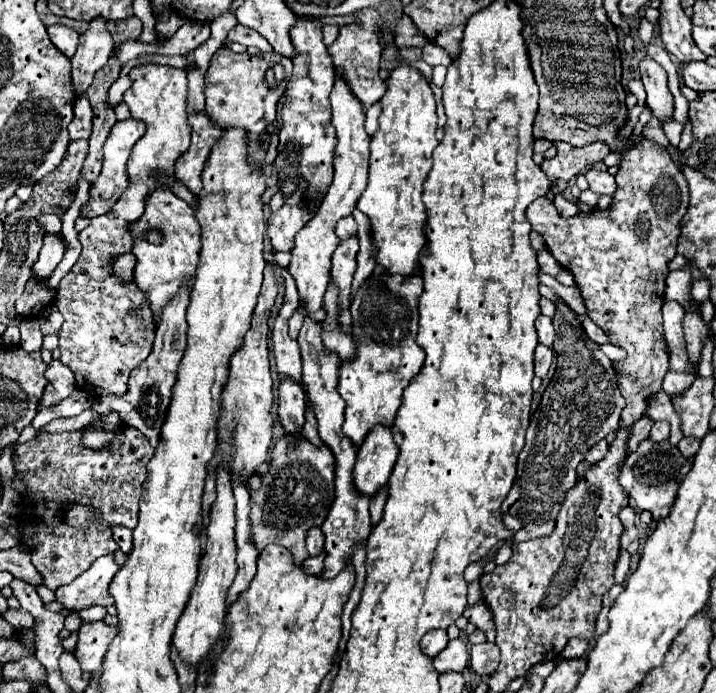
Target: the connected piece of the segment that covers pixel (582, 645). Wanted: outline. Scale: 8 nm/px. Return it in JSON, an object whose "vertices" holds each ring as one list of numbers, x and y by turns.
{"vertices":[[569,640,569,644,565,646,565,650,561,654,563,654,563,658,579,658,587,652,587,648,589,648,589,642,585,642,585,640]]}

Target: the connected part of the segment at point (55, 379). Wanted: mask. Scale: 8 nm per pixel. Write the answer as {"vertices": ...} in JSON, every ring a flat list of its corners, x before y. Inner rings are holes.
{"vertices":[[53,360,49,366,47,366,47,388,43,392,43,398,41,398,41,408,53,408,57,406,59,402,63,402,65,398,69,398,69,394,75,390,75,376,73,372,61,364,59,360]]}

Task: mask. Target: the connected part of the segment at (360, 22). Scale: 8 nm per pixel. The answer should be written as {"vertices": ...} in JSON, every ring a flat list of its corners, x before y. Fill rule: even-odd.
{"vertices":[[363,8,355,12,355,22,345,24,339,28,337,40,329,46,329,54,333,56,333,64,337,68,337,76,347,82,353,96,361,102,363,110,373,106,381,100,385,92,385,84,379,78,379,58,381,58,381,44,379,44,379,28,381,28,381,14,375,8]]}

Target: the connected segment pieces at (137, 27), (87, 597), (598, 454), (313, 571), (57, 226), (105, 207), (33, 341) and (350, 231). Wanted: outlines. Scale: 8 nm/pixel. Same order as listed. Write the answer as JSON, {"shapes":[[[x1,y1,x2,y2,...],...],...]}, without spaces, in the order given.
{"shapes":[[[135,16,125,18,125,20,109,20,107,26,115,44,129,40,129,38,139,38,141,34,141,20]],[[107,554,97,558,89,570,77,576,71,584,57,588,57,602,61,602,67,610,83,610,89,606,111,606,113,596,109,594,109,584,117,572,115,554]],[[601,440,599,444,595,444,595,446,587,452,587,456,585,456,587,466,595,466,599,460,603,460,605,454,607,454,607,450,609,450,609,444,607,444,605,440]],[[323,550,321,554,316,557,308,557,302,564,303,568,307,570,309,575,317,575,322,572,323,562,325,559,326,553]],[[43,214,41,216,41,226,49,234,59,234,61,232,61,220,55,214]],[[129,118,129,120,121,120,121,122,115,122,105,146,103,146,103,152,105,152,105,158,103,158,103,170,101,170,101,176,97,178,97,184,91,186,91,200,81,208,81,216,87,216,87,218,95,218,95,216,101,216,105,212,109,212,113,208,113,204,119,200,119,196,127,190,129,186,129,176,127,176,127,160,131,156,131,150,135,146,135,142,145,134,145,124,141,124,139,120,135,118]],[[23,320,19,330,21,330,21,346,25,346,25,350,39,350,41,348,43,334,39,330,37,320]],[[345,216,337,222,335,226,335,234,341,238,341,240,349,240,353,236,357,236,357,224,353,220,353,216]]]}

